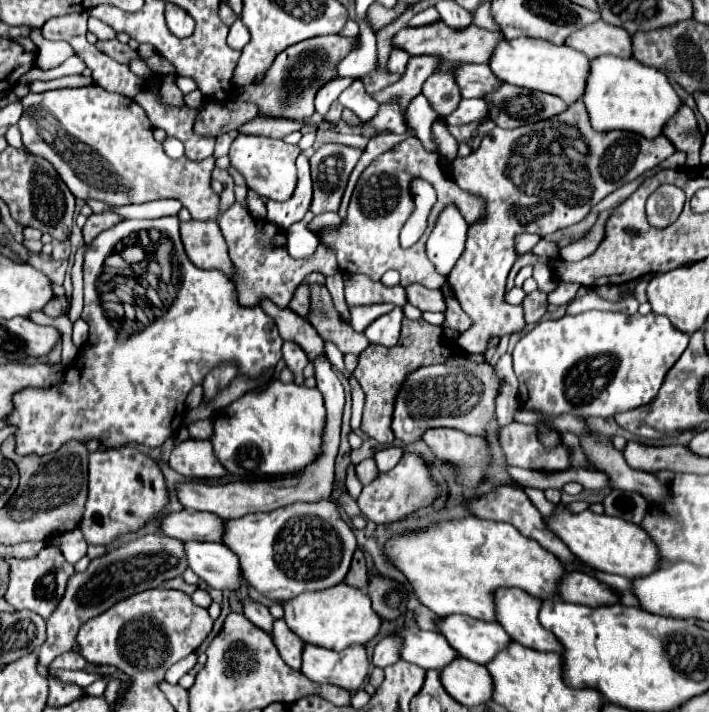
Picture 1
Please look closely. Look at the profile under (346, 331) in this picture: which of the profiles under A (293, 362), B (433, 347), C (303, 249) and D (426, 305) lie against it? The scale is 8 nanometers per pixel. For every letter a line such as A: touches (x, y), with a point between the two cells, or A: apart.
A: apart
B: touches (363, 349)
C: apart
D: apart

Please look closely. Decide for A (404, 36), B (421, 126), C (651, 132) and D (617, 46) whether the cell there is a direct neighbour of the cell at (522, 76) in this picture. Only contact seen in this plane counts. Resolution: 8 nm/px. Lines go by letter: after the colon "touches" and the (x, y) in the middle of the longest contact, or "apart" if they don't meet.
A: touches (494, 50)
B: apart
C: touches (585, 80)
D: touches (578, 51)

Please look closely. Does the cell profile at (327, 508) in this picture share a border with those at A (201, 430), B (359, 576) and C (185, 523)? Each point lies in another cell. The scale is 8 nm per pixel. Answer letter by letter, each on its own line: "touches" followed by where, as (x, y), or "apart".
A: apart
B: touches (350, 565)
C: touches (224, 531)

